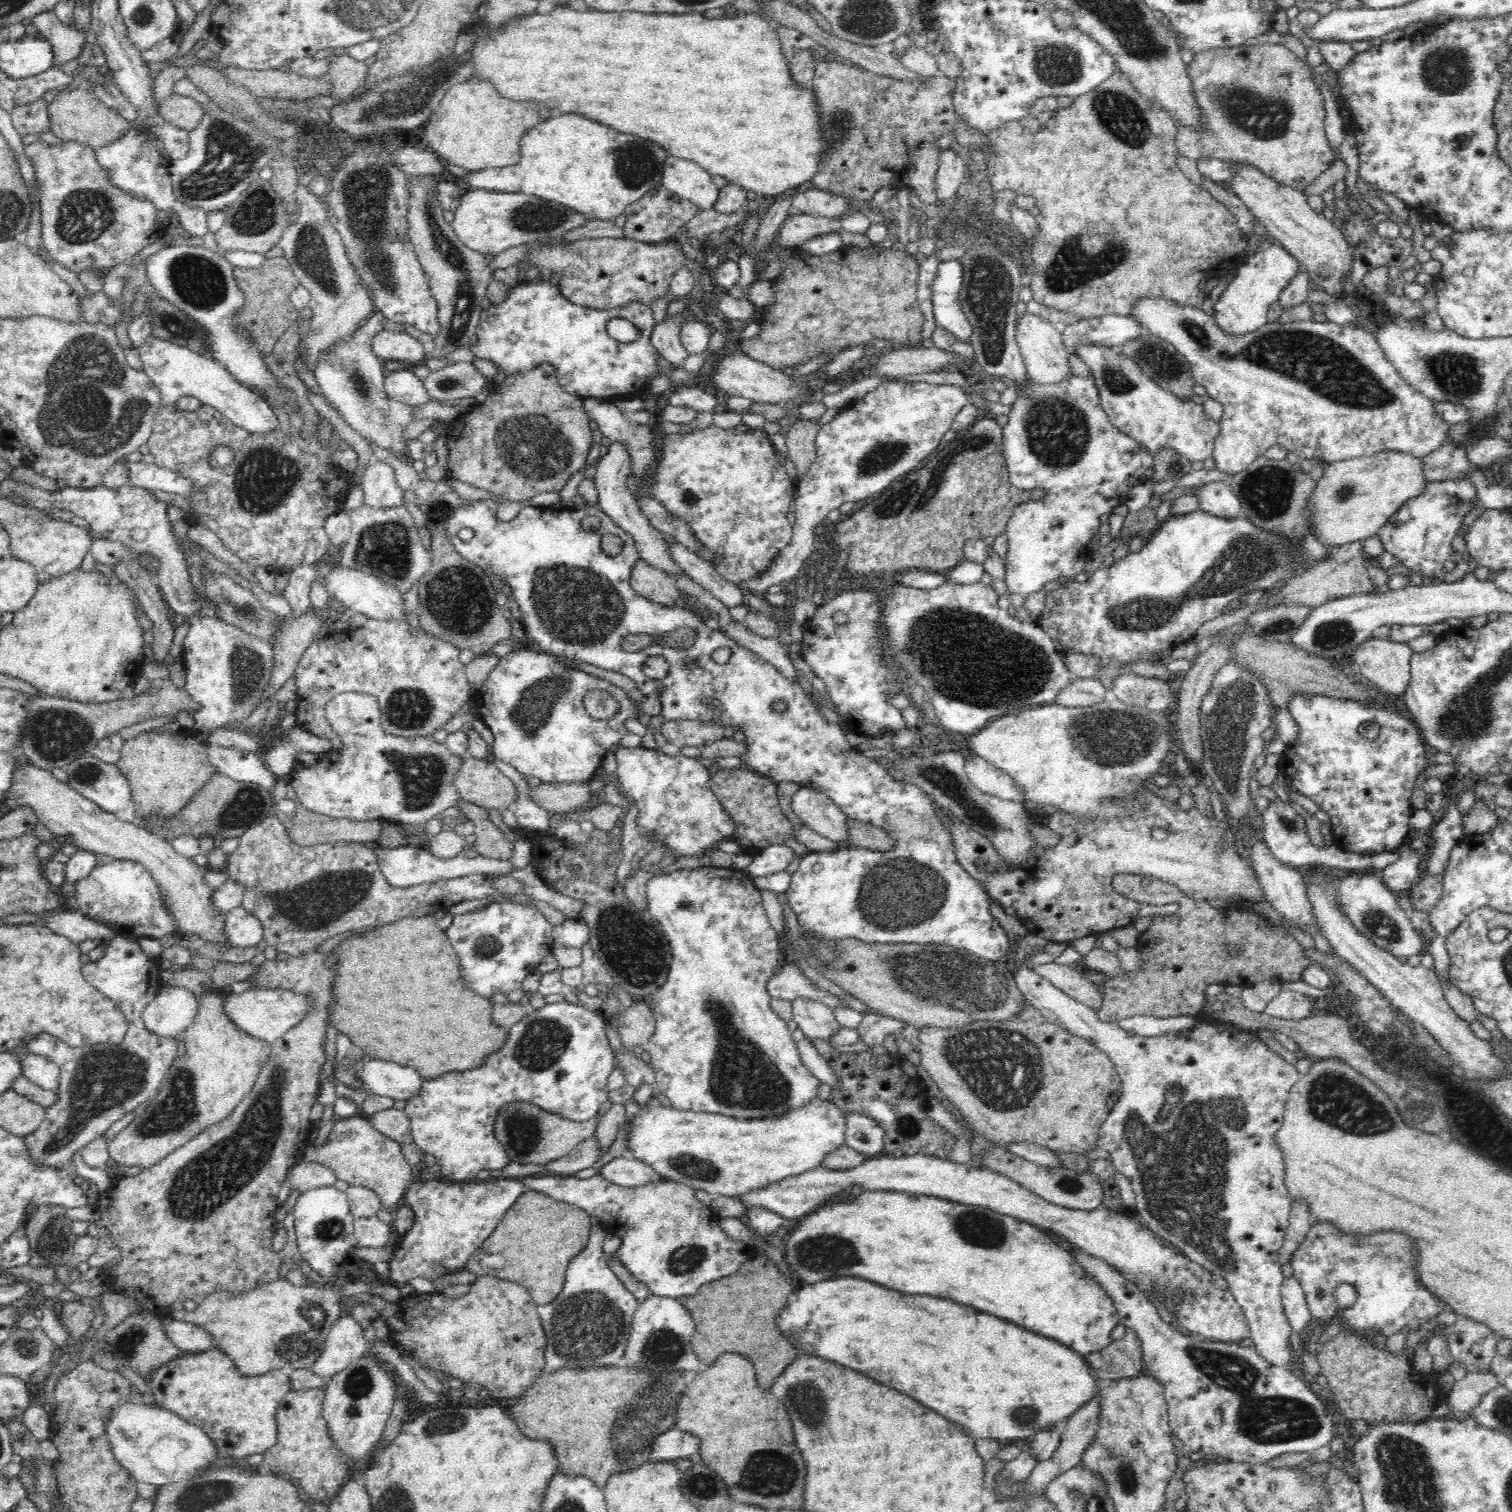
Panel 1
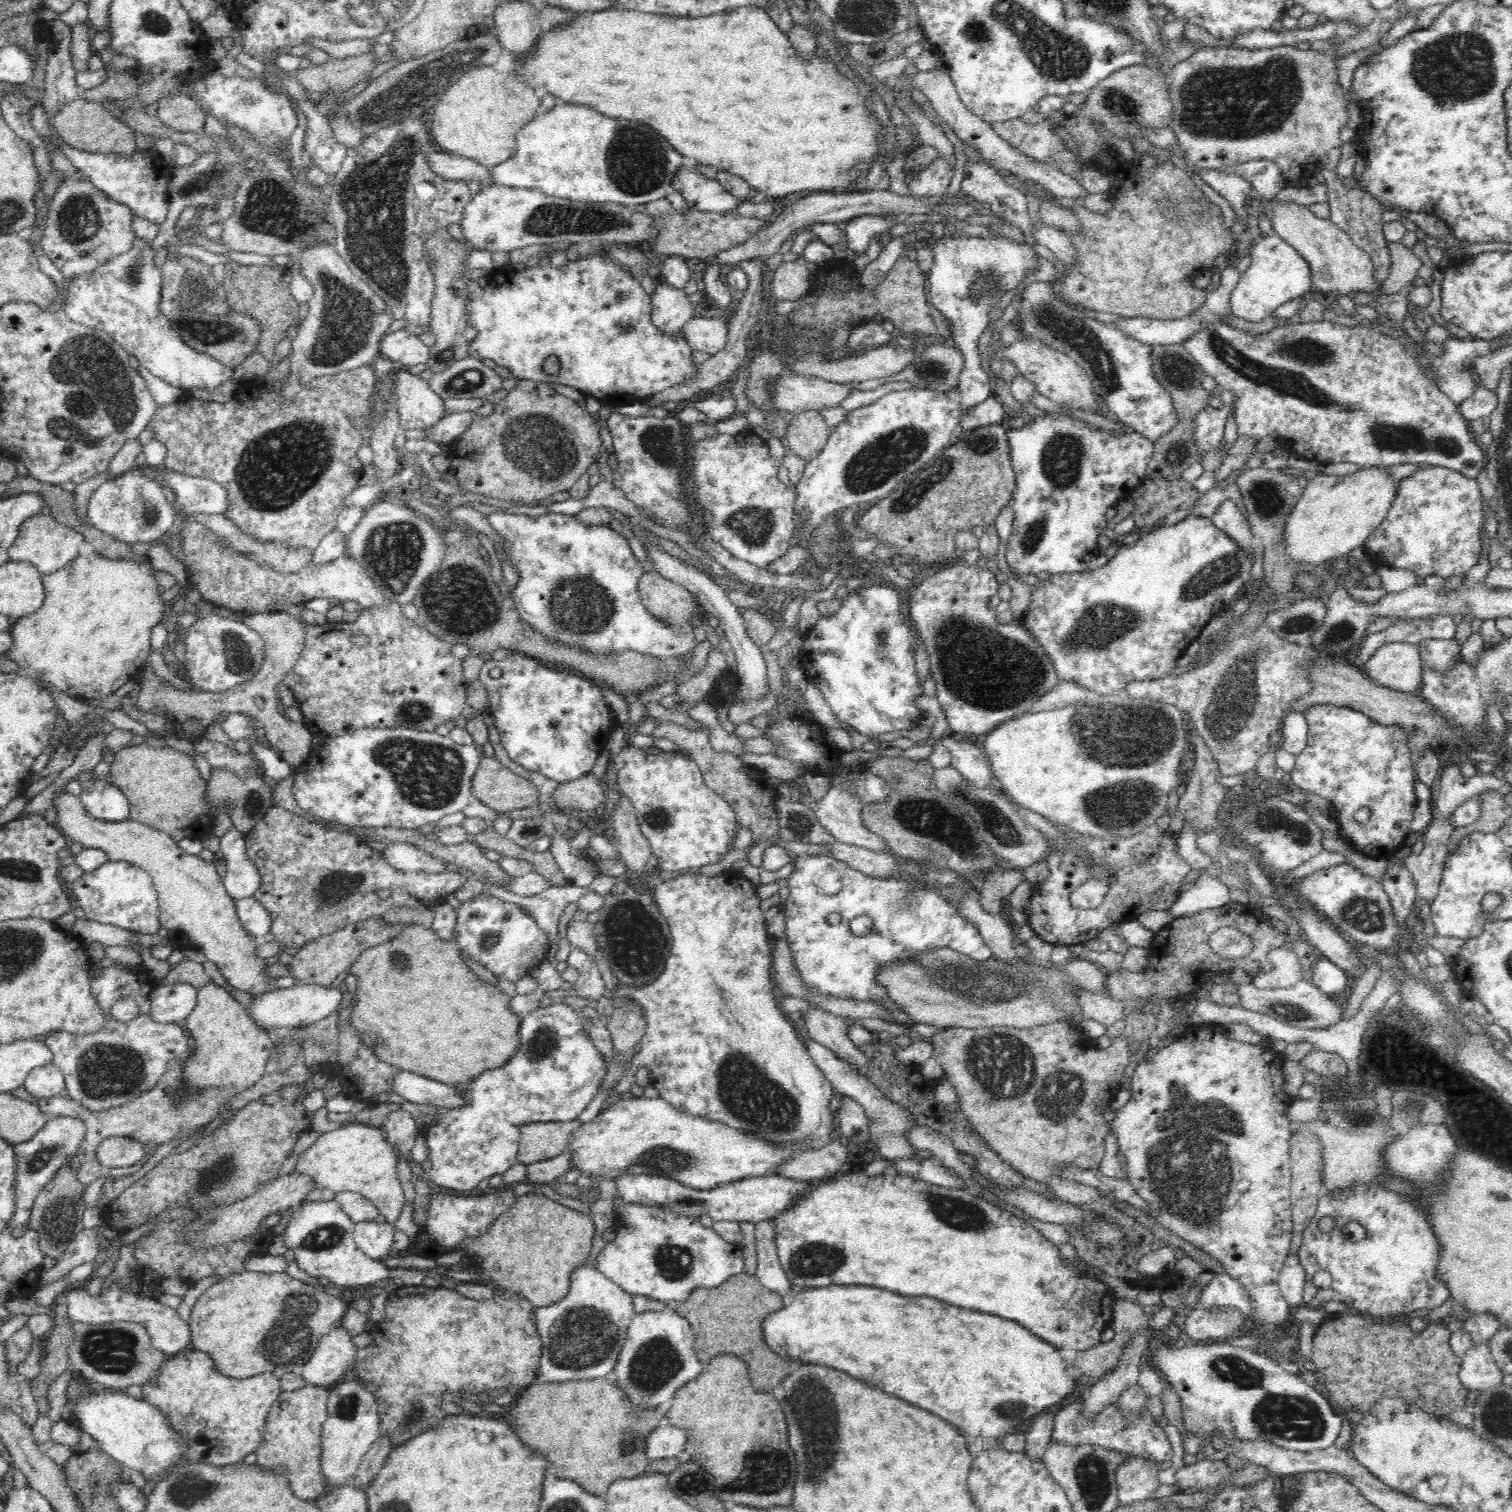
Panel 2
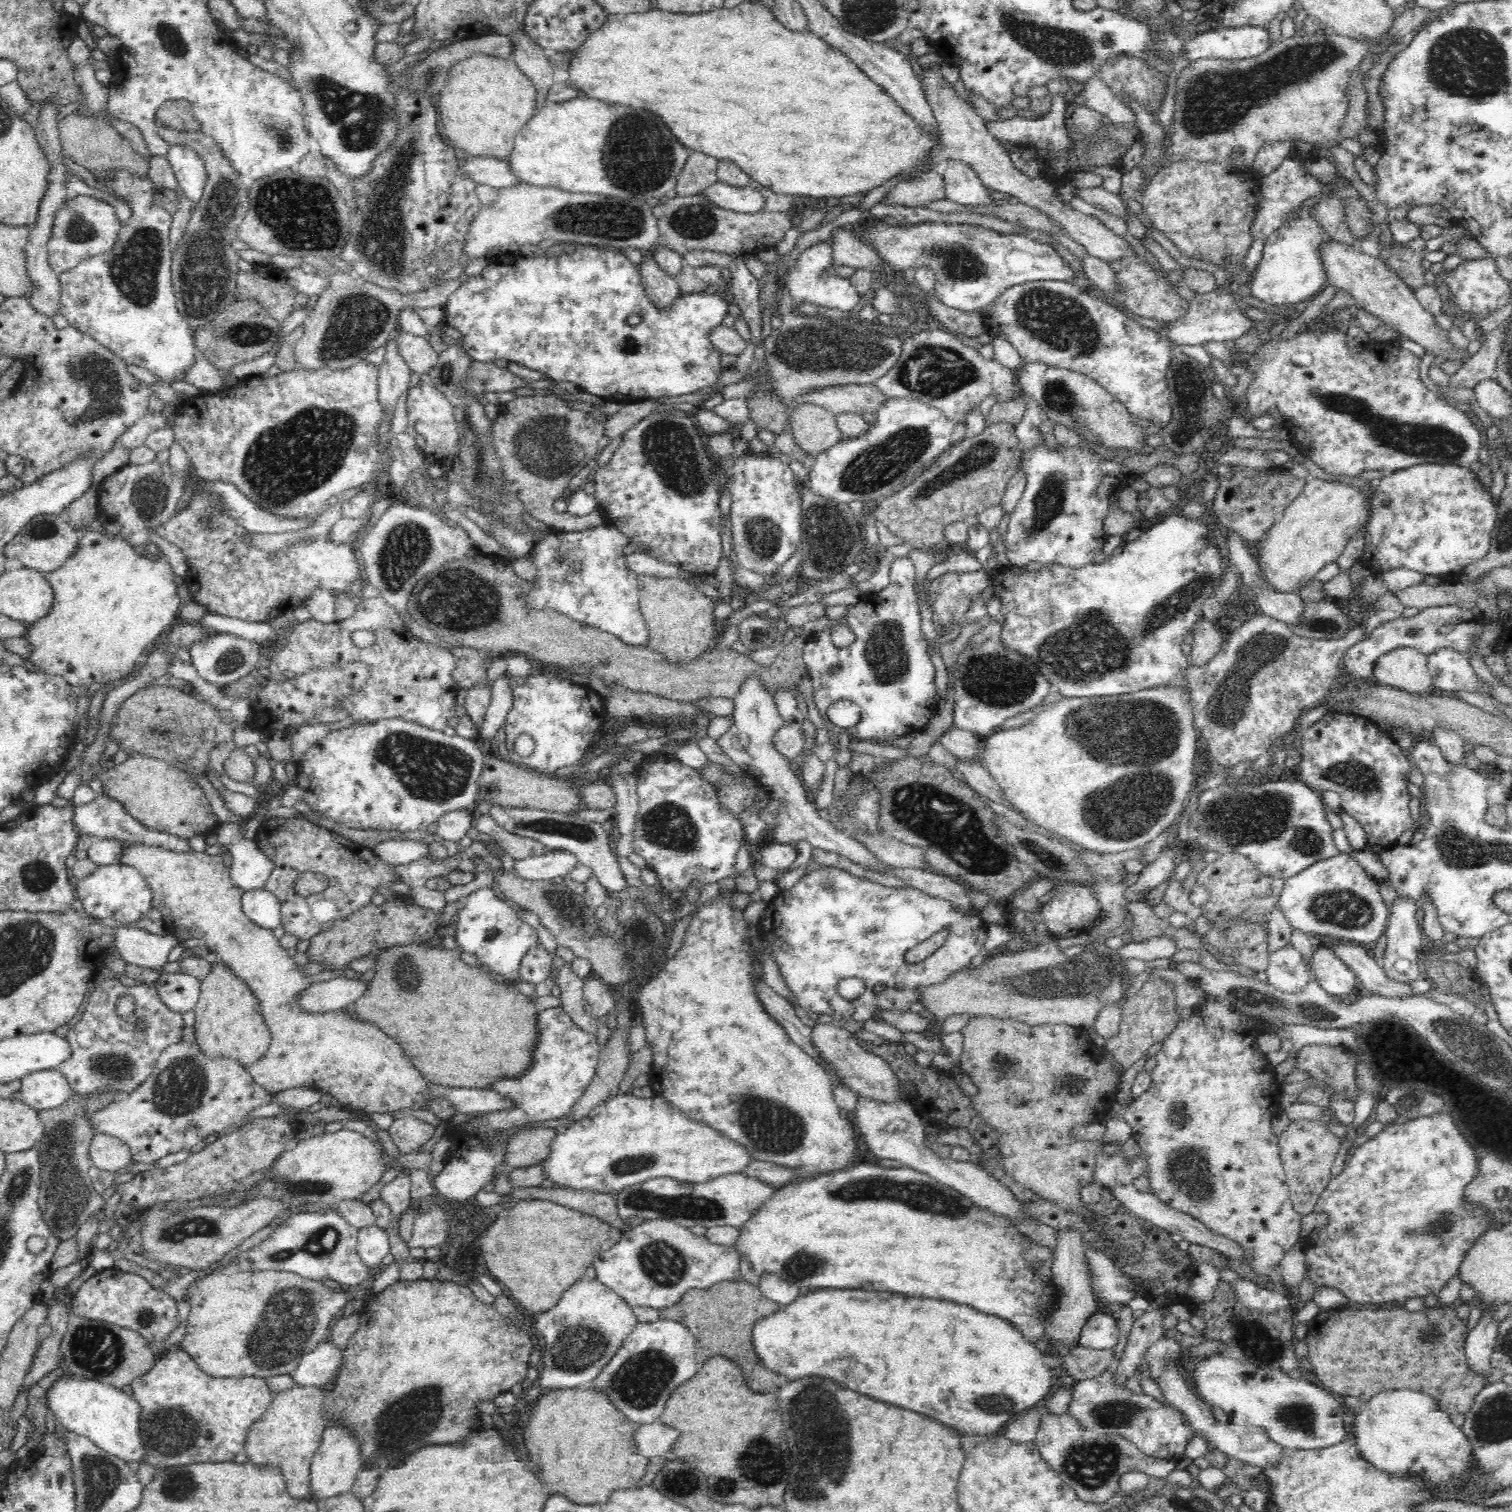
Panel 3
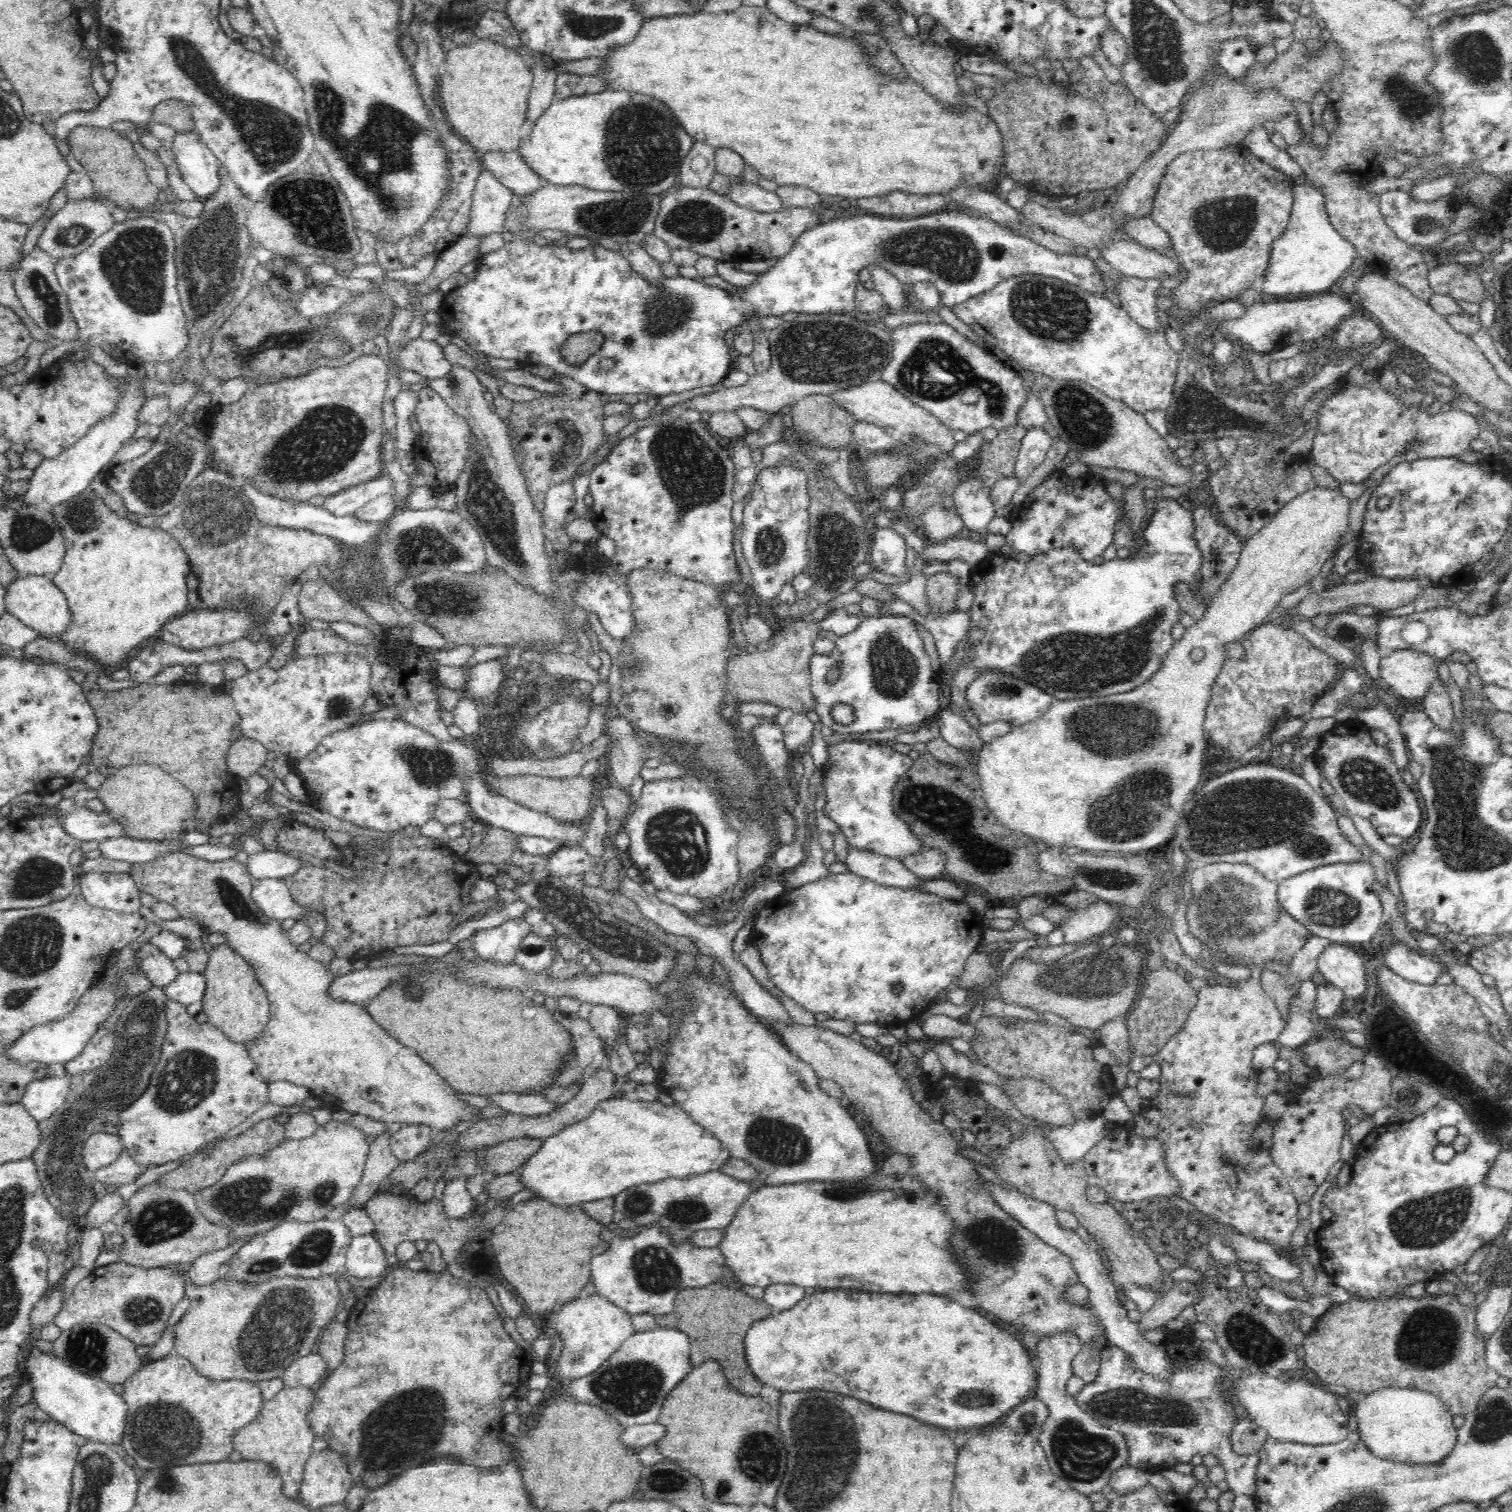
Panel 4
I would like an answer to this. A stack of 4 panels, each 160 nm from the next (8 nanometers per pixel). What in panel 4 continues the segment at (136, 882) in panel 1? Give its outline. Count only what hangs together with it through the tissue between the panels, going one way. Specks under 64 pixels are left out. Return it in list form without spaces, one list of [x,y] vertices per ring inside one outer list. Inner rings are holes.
[[[80,873],[78,883],[88,904],[97,908],[132,914],[143,905],[143,894],[136,887],[130,873]]]

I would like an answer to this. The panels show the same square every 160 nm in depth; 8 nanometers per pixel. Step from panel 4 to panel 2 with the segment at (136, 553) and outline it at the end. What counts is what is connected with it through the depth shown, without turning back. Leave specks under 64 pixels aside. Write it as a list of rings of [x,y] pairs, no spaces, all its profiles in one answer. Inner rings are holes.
[[[94,552],[89,556],[78,556],[76,559],[68,562],[62,568],[49,575],[43,575],[43,583],[45,586],[46,596],[42,604],[42,608],[34,614],[17,619],[13,624],[10,634],[14,638],[14,646],[6,652],[8,657],[12,657],[18,665],[20,665],[22,674],[32,677],[33,679],[43,680],[48,684],[52,684],[58,690],[66,695],[77,699],[108,699],[112,696],[119,686],[126,684],[131,679],[139,679],[143,668],[146,667],[146,658],[150,654],[150,636],[156,624],[168,619],[168,604],[164,602],[162,596],[162,588],[156,580],[156,569],[149,564],[147,560],[131,560],[131,558],[108,558]]]

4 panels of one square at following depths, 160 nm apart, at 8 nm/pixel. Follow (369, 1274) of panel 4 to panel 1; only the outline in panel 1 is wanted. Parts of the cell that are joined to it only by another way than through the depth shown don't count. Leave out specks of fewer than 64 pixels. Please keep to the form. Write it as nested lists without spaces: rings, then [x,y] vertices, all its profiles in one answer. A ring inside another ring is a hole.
[[[378,1217],[353,1219],[357,1246],[362,1248],[382,1248],[387,1246],[392,1232],[395,1232],[392,1223],[385,1224]]]

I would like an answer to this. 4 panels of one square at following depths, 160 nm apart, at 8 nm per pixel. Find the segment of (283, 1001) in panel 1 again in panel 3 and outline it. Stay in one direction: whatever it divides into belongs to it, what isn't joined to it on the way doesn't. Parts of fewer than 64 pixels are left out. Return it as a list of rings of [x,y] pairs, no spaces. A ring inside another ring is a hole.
[[[346,976],[315,982],[302,994],[298,1005],[310,1012],[351,1008],[370,988],[370,982],[371,980],[356,980]]]

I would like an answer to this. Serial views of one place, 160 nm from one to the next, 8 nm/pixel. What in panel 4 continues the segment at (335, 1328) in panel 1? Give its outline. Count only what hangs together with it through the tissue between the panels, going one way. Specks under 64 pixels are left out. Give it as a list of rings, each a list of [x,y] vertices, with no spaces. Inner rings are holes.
[[[312,1352],[308,1356],[298,1357],[282,1374],[284,1387],[307,1387],[315,1389],[328,1375],[327,1362],[318,1353]]]

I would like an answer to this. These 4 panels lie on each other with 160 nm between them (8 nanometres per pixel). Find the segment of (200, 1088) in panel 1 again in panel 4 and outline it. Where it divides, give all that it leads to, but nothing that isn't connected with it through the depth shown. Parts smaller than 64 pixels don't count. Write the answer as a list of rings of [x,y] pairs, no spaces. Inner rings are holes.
[[[225,942],[210,952],[204,975],[207,984],[201,1011],[206,1014],[208,1022],[223,1030],[232,1040],[246,1044],[256,1040],[268,1024],[271,1004],[264,985],[256,977],[255,969],[230,943]],[[106,1132],[92,1133],[87,1136],[81,1148],[81,1162],[90,1174],[96,1170],[110,1166],[122,1152],[119,1135]]]

